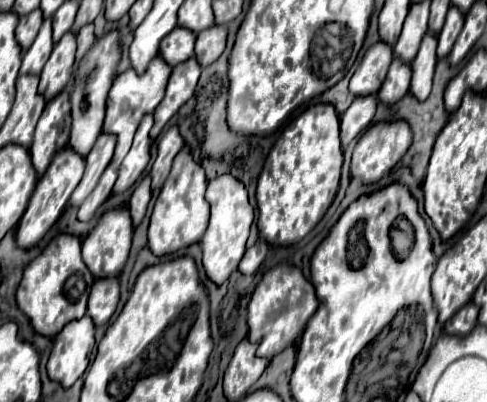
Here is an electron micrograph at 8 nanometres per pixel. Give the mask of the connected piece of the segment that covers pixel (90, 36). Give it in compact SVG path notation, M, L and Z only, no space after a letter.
M94 25L82 27L82 31L78 33L78 51L76 51L76 65L74 65L74 69L78 67L80 59L90 51L90 47L94 45L94 41L96 41L96 37L94 37Z

